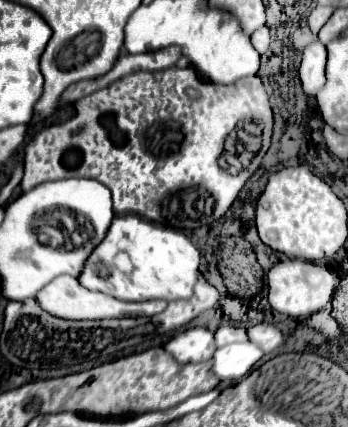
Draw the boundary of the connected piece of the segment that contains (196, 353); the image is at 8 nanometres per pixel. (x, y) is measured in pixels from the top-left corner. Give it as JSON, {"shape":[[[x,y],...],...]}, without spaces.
{"shape":[[[194,327],[184,333],[178,333],[172,341],[164,345],[168,353],[174,355],[178,363],[200,363],[210,361],[212,353],[216,351],[214,333],[204,327]]]}

